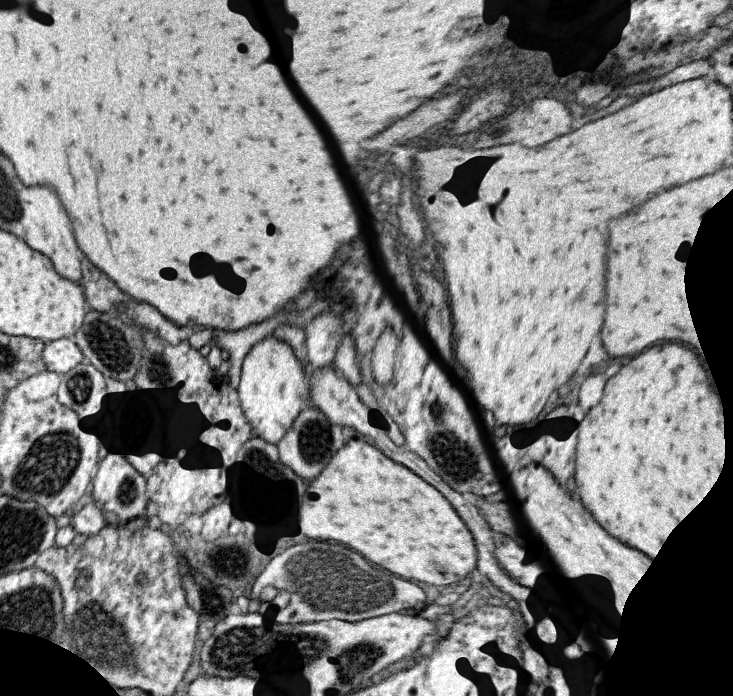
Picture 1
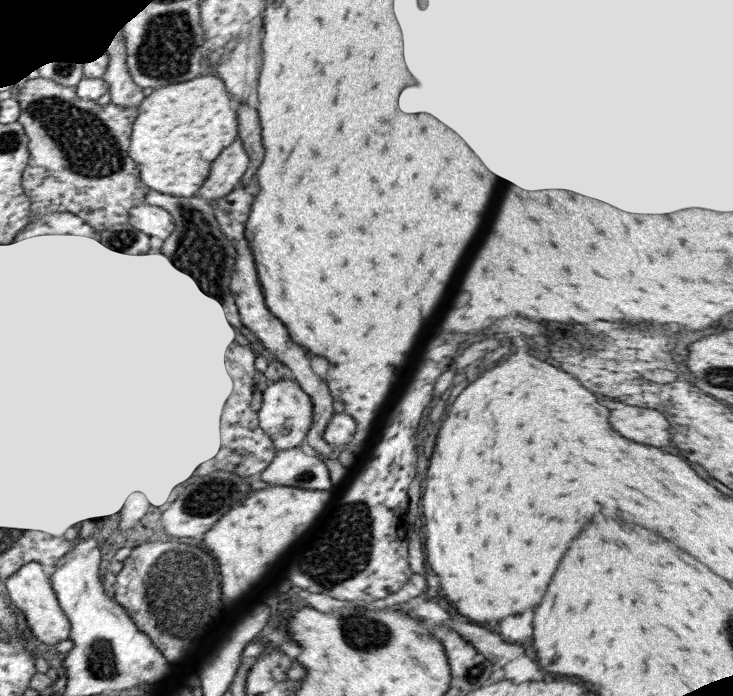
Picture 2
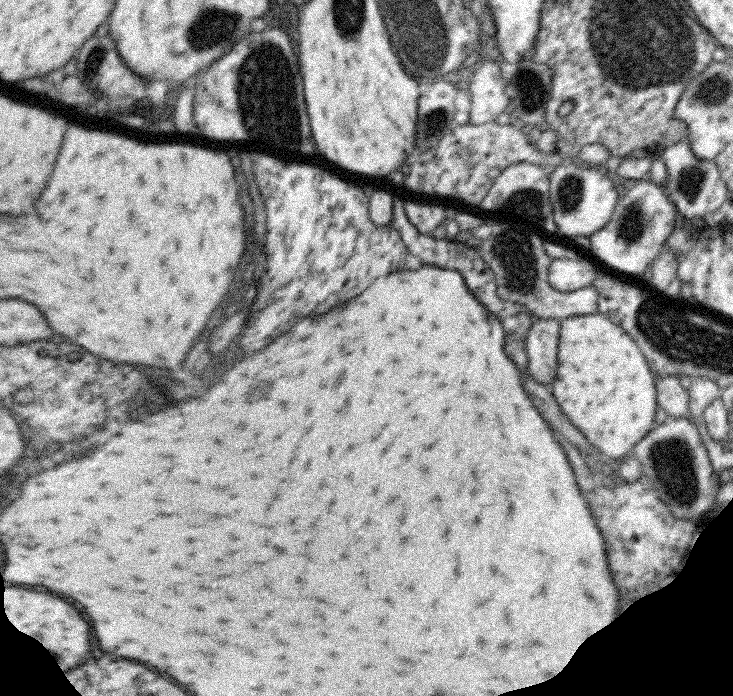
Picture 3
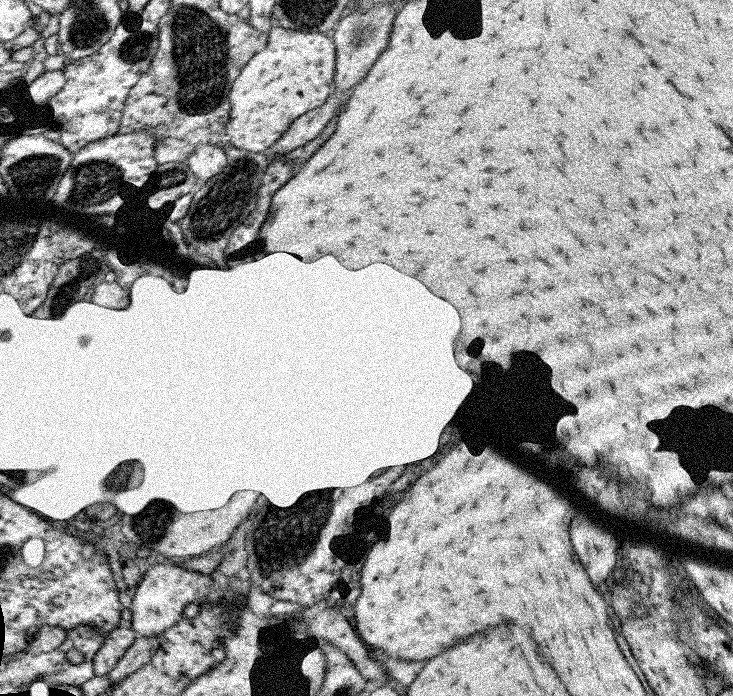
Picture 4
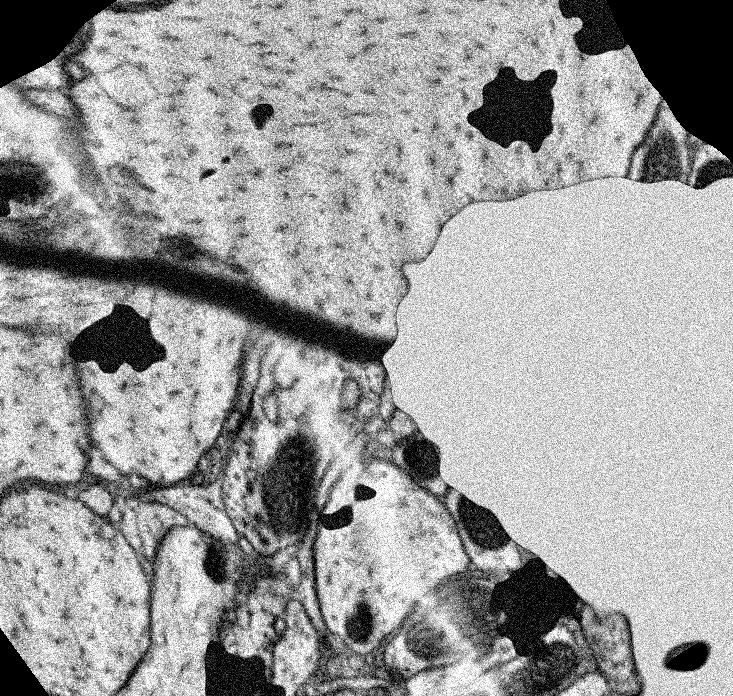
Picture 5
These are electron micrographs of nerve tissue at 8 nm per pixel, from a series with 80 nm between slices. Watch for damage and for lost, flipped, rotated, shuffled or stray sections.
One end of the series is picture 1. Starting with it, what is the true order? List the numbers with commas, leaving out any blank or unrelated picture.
1, 5, 4, 2, 3

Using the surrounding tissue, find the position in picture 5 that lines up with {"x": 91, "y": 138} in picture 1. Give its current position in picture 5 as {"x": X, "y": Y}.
{"x": 548, "y": 162}

